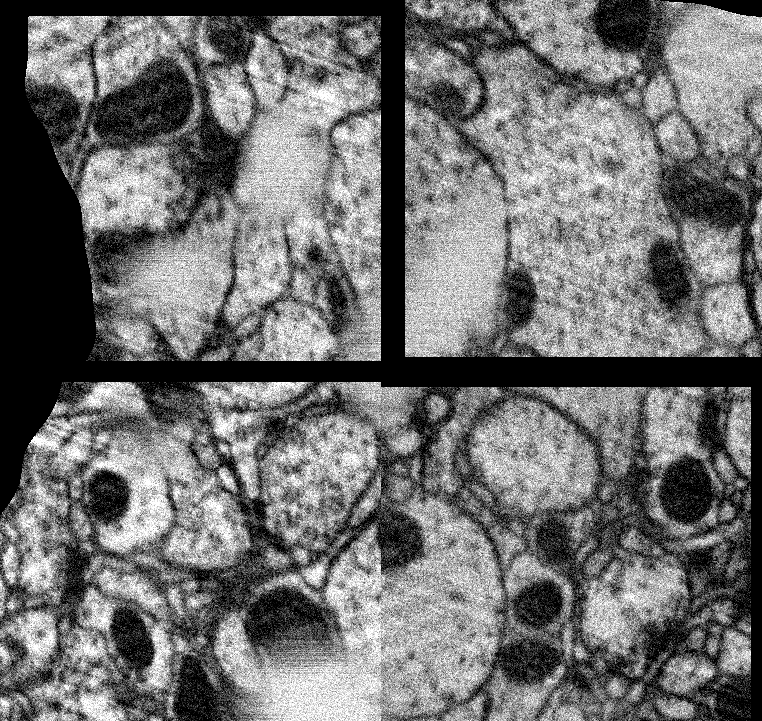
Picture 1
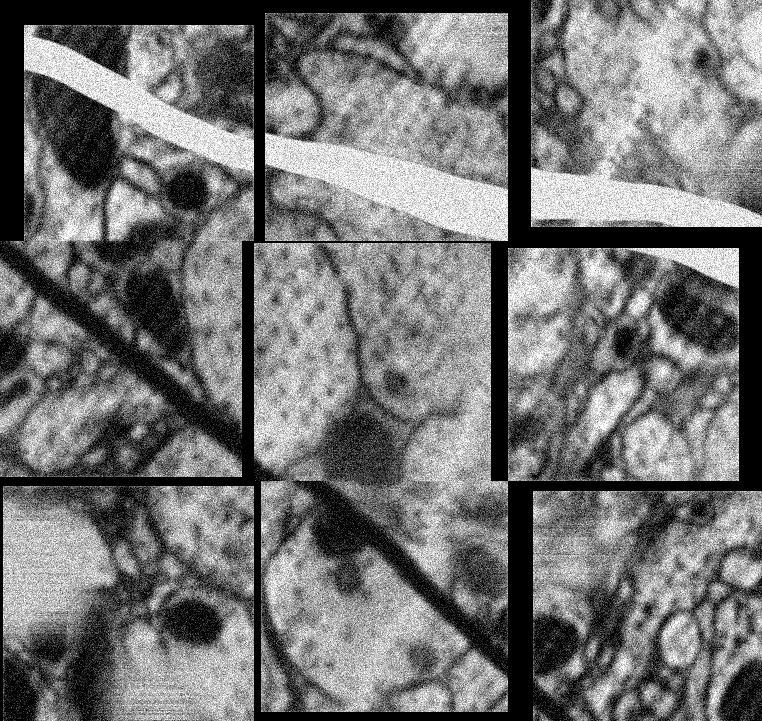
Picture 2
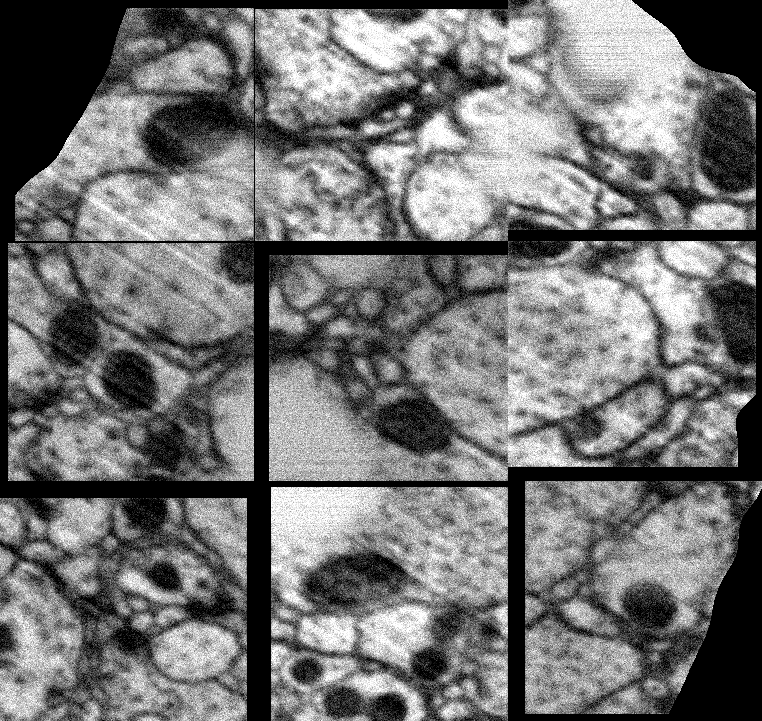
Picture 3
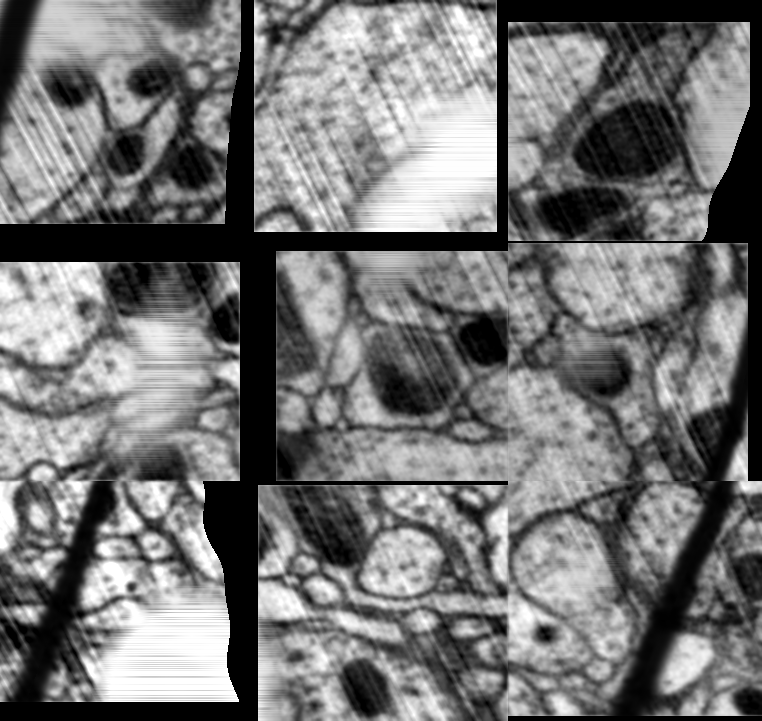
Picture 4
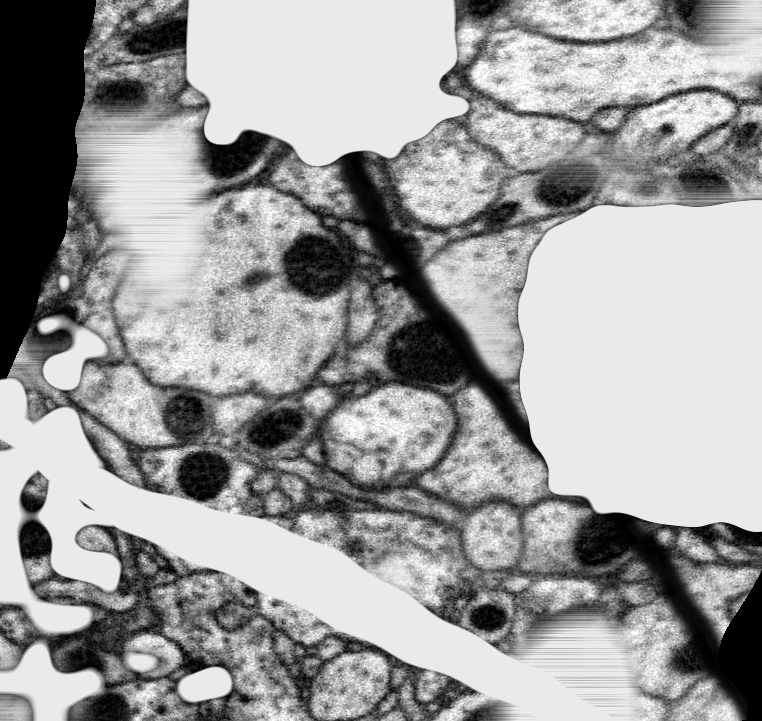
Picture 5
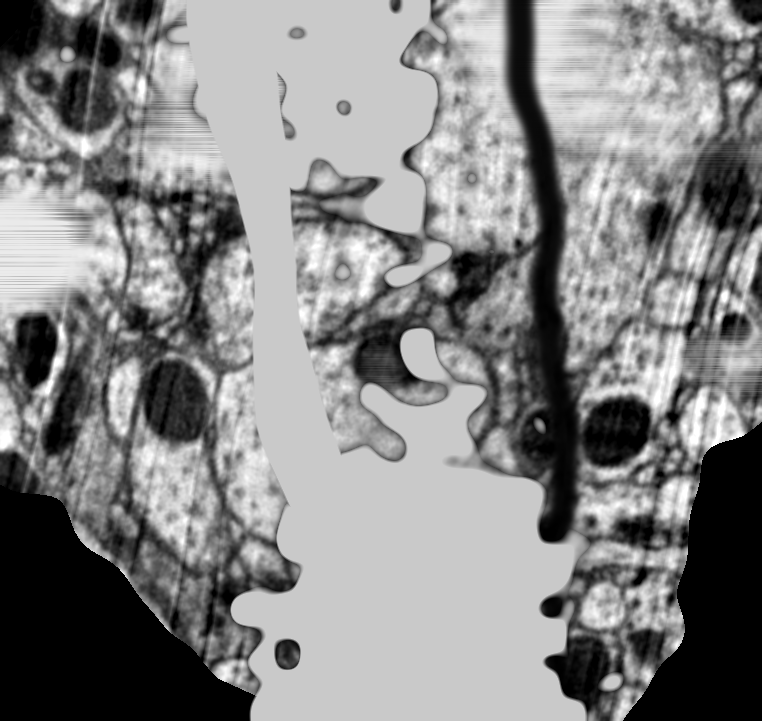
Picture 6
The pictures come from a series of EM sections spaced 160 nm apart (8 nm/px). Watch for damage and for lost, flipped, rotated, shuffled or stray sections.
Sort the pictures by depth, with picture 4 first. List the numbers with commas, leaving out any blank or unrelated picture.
4, 2, 5, 6, 1, 3

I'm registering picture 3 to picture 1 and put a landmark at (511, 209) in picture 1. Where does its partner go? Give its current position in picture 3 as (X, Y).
(501, 459)

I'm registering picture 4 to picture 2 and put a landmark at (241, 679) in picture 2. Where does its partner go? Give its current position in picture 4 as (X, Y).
(561, 61)

